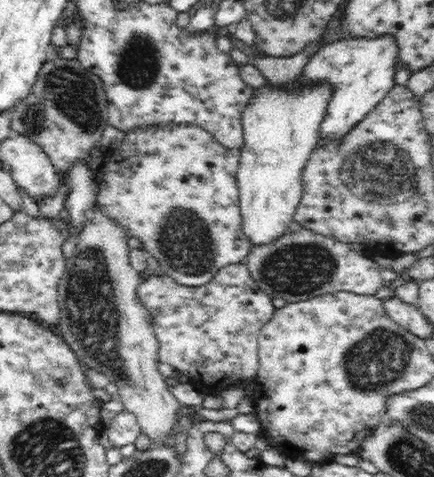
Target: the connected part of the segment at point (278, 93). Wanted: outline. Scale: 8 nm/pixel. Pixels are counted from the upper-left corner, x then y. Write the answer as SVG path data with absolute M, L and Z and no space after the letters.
M260 86L241 112L241 126L244 142L239 153L237 185L239 186L240 217L242 231L250 241L250 248L271 243L280 238L289 224L294 221L296 208L302 196L302 174L307 160L317 147L320 122L323 122L328 102L333 97L332 86L308 86L300 92L276 90L270 86Z

